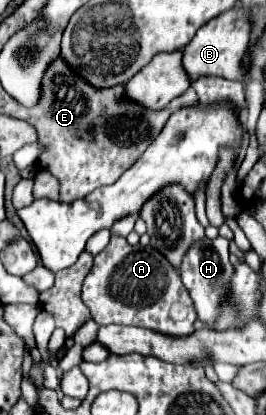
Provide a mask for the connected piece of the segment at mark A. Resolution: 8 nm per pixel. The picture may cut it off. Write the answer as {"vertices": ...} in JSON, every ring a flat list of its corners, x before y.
{"vertices":[[113,234,105,250,95,256,93,268,83,282,81,298,99,326,139,326,177,338,195,332,193,324,197,320,197,312,179,272,155,248,141,244,131,246,123,236]]}

